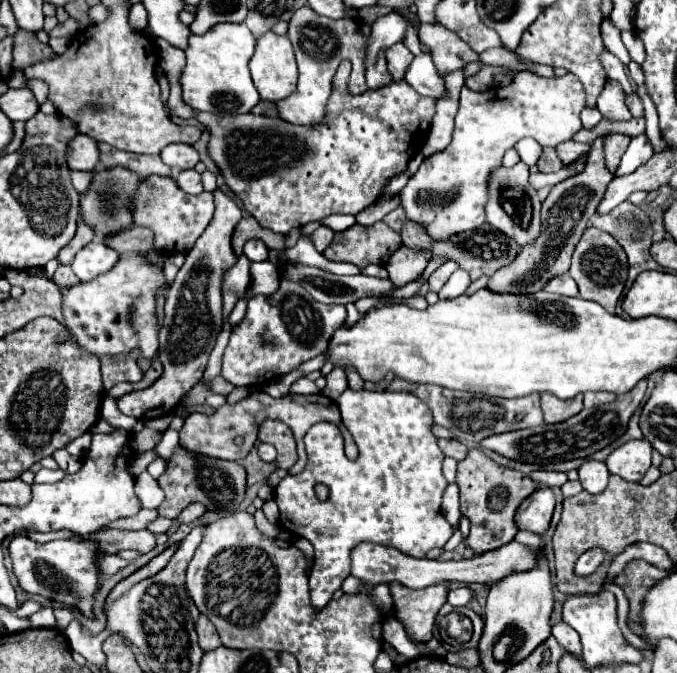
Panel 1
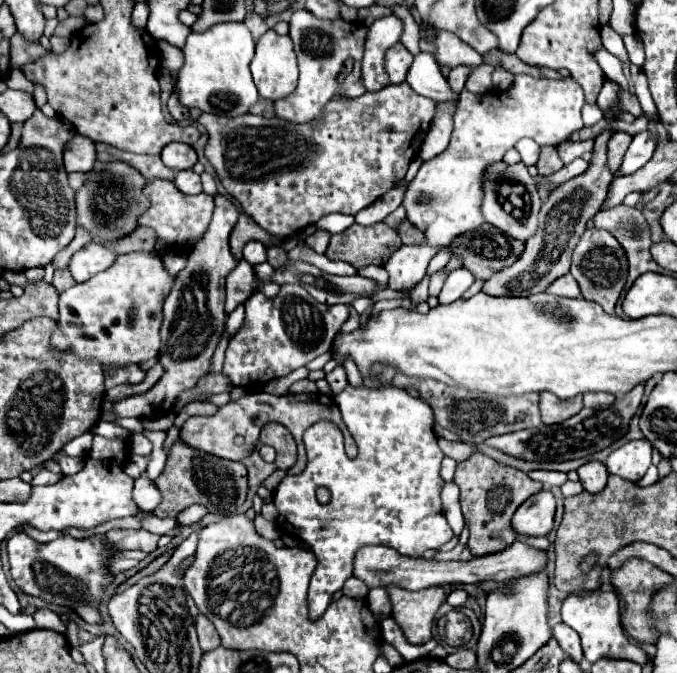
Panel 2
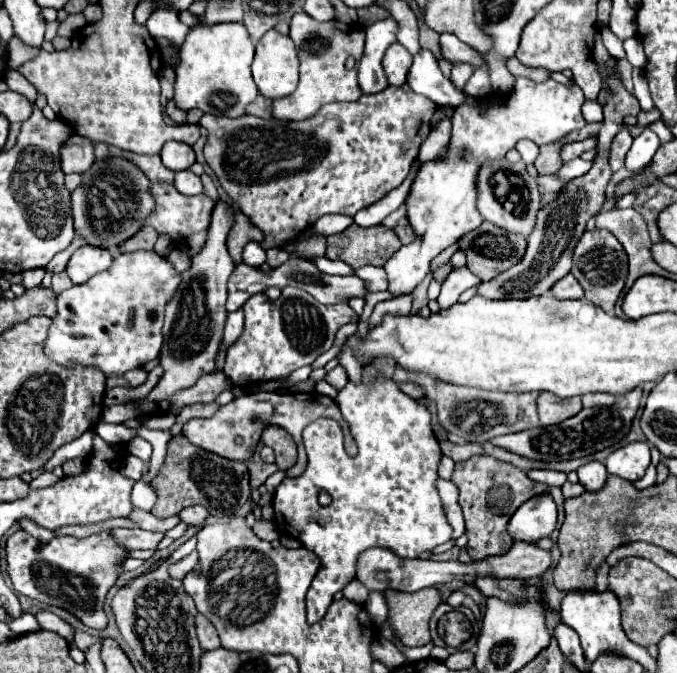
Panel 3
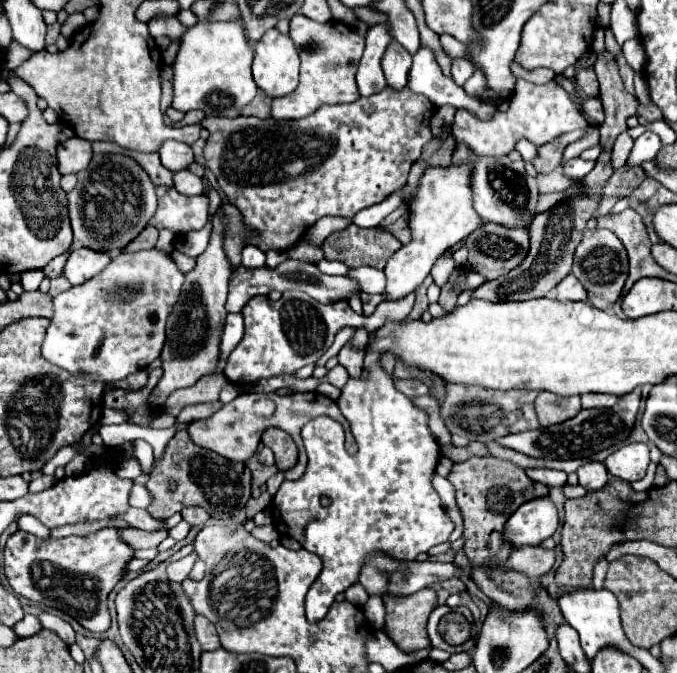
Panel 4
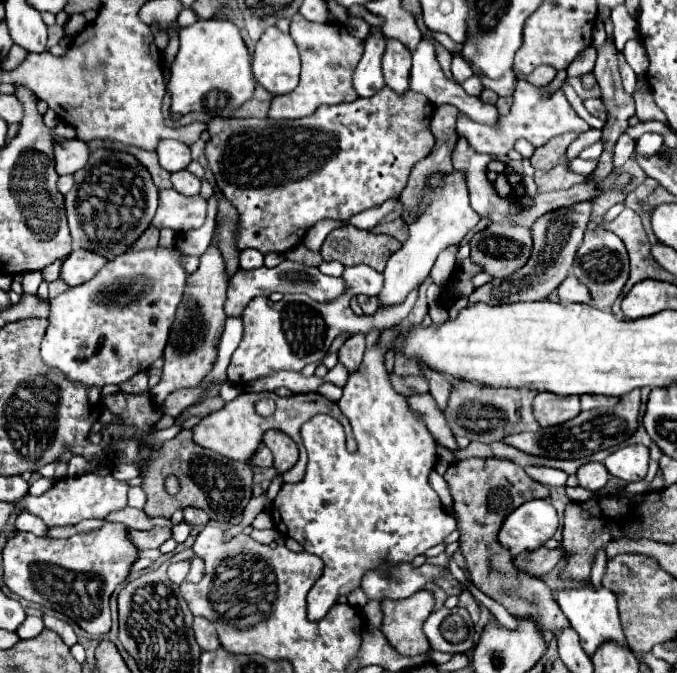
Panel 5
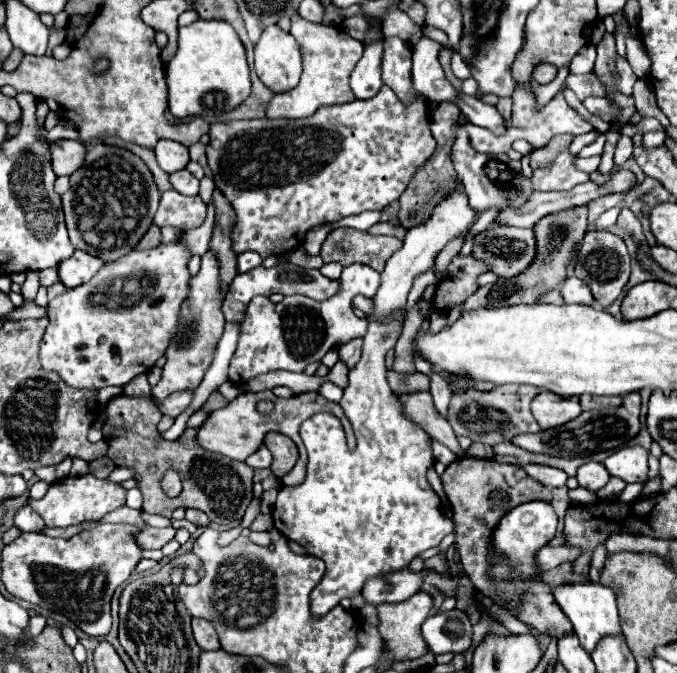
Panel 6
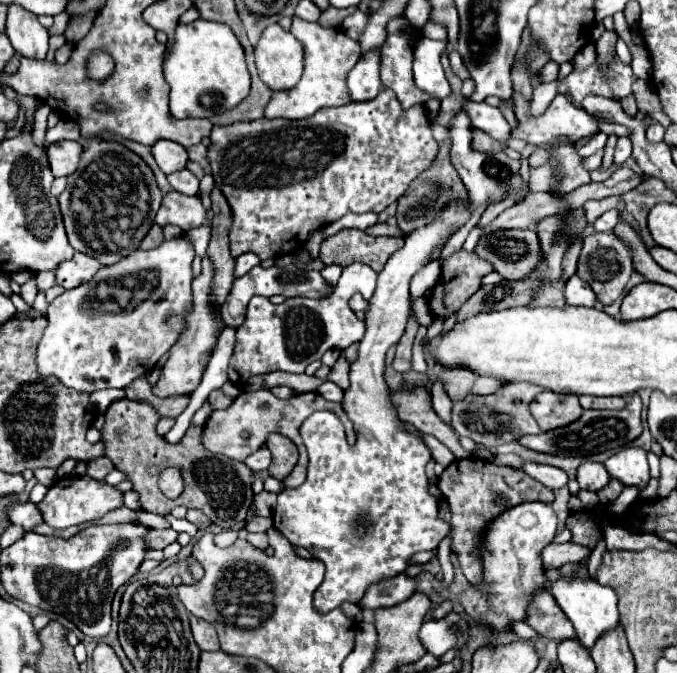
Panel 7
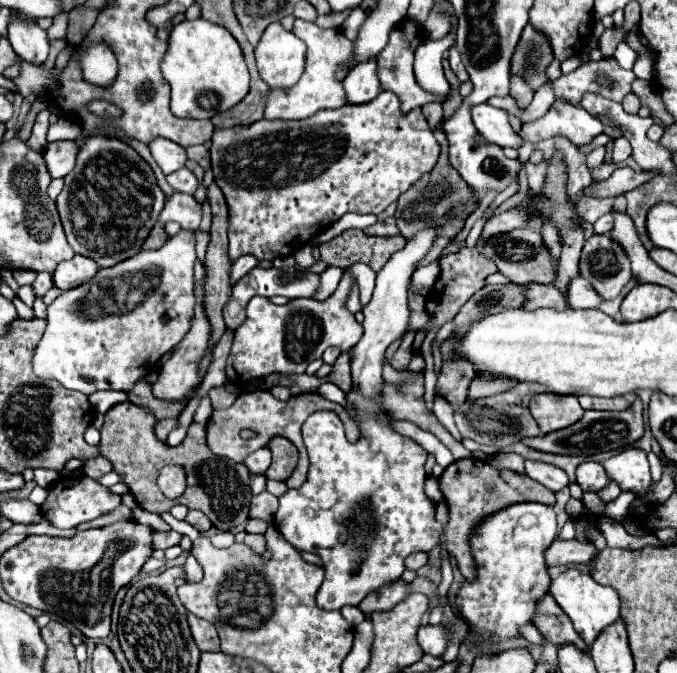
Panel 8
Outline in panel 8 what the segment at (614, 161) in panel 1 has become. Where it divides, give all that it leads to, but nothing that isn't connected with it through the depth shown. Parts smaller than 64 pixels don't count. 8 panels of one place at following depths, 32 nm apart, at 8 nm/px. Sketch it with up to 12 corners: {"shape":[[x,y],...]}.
{"shape":[[616,138],[612,160],[624,162],[632,154],[626,138]]}

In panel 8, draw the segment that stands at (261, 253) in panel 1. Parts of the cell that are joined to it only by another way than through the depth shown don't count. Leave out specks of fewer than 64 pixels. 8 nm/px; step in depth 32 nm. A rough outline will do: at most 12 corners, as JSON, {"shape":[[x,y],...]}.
{"shape":[[252,254],[232,264],[232,284],[248,274],[256,264]]}

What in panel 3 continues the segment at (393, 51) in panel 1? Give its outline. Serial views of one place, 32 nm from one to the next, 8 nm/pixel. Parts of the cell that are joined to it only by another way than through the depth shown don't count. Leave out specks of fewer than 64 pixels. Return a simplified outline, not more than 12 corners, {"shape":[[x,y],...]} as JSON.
{"shape":[[394,42],[382,60],[392,86],[406,82],[412,54]]}

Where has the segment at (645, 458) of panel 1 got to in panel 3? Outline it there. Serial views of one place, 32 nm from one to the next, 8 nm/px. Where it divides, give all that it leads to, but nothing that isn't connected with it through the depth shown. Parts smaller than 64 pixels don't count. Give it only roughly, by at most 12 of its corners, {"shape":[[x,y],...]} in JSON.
{"shape":[[630,442],[604,464],[636,482],[650,466],[648,442]]}

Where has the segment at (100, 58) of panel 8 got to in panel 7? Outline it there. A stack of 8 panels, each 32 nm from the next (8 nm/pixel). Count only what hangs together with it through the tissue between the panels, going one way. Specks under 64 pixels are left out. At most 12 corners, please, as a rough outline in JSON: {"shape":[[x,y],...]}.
{"shape":[[94,52],[88,60],[88,76],[104,80],[112,74],[112,58]]}

